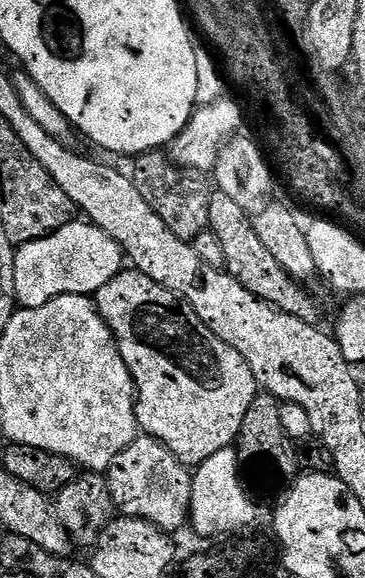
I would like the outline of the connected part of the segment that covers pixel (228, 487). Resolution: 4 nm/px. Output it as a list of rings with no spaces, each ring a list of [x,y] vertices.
[[[230,446],[211,454],[207,462],[196,465],[192,473],[193,485],[189,491],[188,523],[201,536],[213,536],[216,532],[233,532],[245,528],[257,516],[254,497],[241,483],[241,469],[237,466],[237,449]]]

